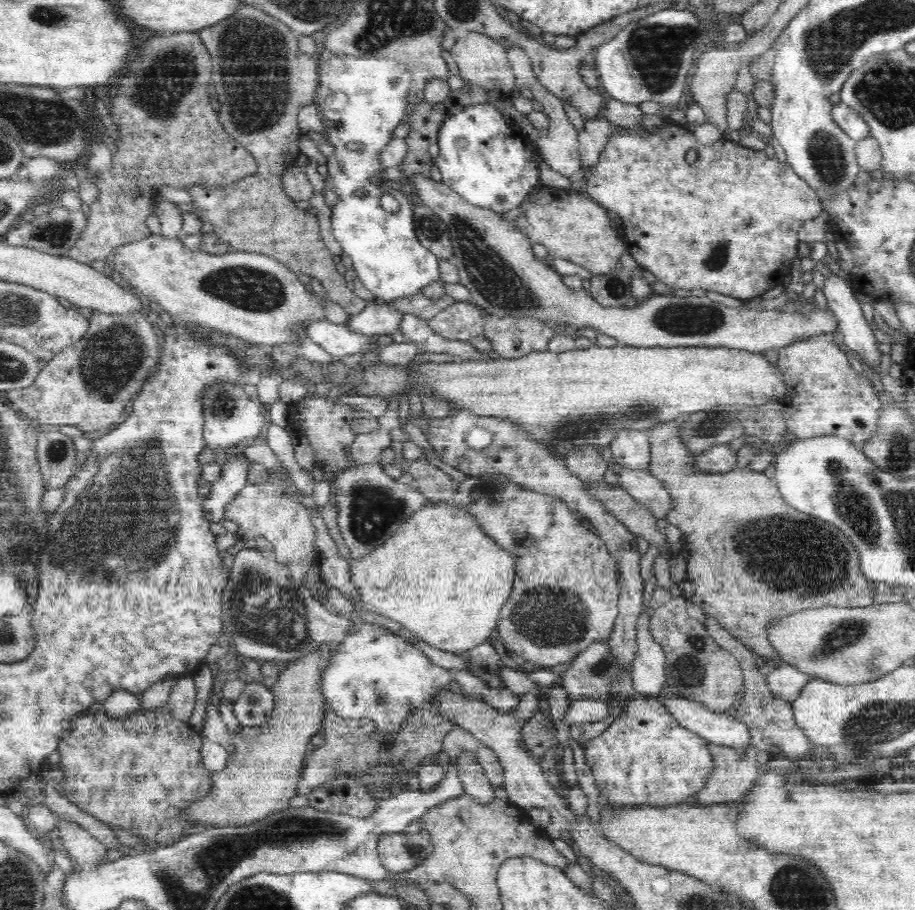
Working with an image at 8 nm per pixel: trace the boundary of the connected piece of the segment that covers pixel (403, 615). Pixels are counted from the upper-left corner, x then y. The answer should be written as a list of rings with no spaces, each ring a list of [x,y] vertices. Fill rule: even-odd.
[[[444,501],[420,507],[374,552],[347,563],[360,606],[364,606],[360,610],[390,618],[415,638],[452,654],[472,650],[487,641],[497,628],[500,612],[508,602],[508,592],[512,592],[512,576],[516,576],[516,559],[486,536],[462,506]]]

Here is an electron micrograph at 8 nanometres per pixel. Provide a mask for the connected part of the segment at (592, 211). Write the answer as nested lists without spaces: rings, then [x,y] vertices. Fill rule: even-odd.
[[[546,185],[535,187],[530,194],[530,199],[520,204],[522,213],[514,224],[528,235],[532,245],[543,244],[548,256],[566,259],[592,275],[607,275],[627,264],[621,258],[627,247],[617,235],[617,223],[610,221],[609,212],[596,201],[570,189]]]

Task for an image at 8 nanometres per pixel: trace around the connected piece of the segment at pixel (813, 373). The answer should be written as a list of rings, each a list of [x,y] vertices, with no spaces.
[[[828,335],[810,336],[808,340],[799,340],[788,348],[780,349],[777,367],[783,374],[783,384],[788,386],[782,401],[783,415],[787,430],[796,435],[796,439],[806,440],[820,436],[836,436],[853,442],[859,449],[866,440],[878,432],[879,413],[883,404],[874,392],[874,380],[860,376],[852,370],[846,354],[840,350]]]

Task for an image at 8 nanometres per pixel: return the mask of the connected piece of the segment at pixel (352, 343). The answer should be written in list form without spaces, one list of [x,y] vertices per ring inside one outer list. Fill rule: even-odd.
[[[316,320],[315,323],[308,326],[310,331],[310,339],[315,344],[318,344],[322,349],[326,350],[328,354],[331,354],[336,359],[342,358],[342,356],[352,356],[352,354],[363,353],[364,356],[371,359],[372,351],[372,337],[348,329],[346,324],[334,324],[331,321],[325,322],[325,320]]]

